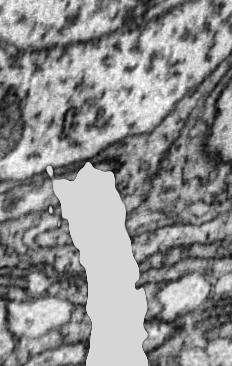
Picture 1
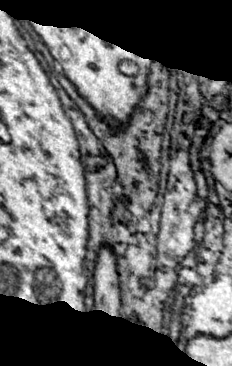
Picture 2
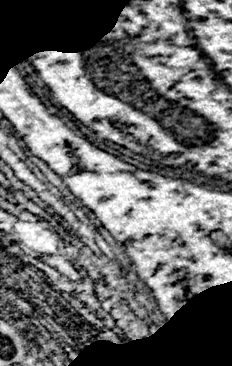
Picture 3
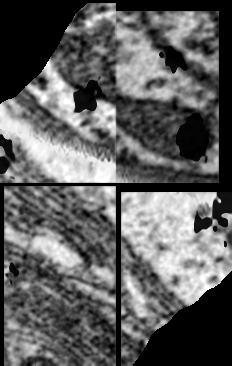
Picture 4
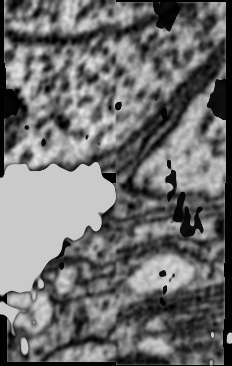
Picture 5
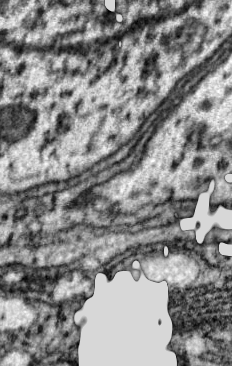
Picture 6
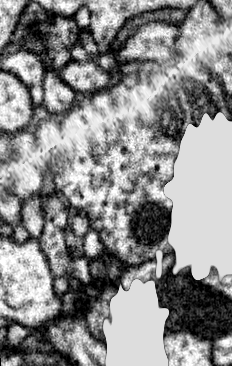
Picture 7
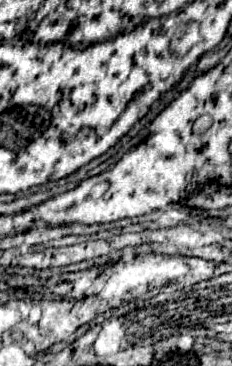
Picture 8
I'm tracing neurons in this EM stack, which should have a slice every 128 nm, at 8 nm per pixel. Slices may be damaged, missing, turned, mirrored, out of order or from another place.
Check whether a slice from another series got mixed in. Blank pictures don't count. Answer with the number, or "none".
7

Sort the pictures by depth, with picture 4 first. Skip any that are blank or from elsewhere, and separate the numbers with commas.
4, 3, 8, 6, 5, 2, 1

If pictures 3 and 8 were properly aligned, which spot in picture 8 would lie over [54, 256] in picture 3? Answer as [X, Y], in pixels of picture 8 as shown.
[146, 274]

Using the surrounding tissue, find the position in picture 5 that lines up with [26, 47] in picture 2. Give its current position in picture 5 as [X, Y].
[213, 57]

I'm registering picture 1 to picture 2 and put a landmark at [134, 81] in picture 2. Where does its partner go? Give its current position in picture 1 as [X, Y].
[219, 170]

